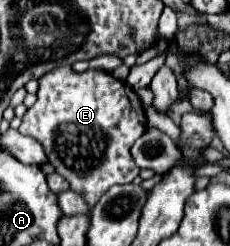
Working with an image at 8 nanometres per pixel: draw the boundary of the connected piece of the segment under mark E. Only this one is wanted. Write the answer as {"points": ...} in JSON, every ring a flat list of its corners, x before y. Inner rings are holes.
{"points":[[65,65,39,79,37,103,23,115,19,131,43,145,55,171,93,207,109,187,131,183,139,175,129,149,145,133,145,121,143,105,129,85,101,69,75,73]]}

